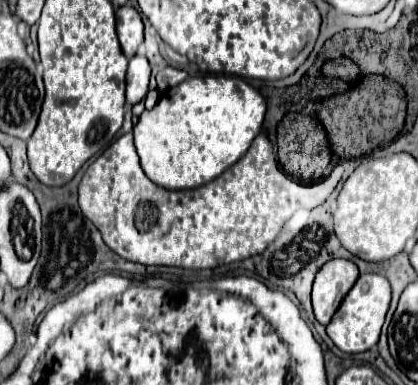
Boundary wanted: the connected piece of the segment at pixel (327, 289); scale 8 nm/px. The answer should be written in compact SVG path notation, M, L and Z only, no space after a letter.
M349 259L327 261L313 283L313 311L321 325L327 325L341 301L359 277L359 269Z

